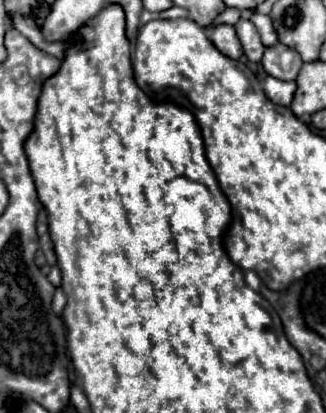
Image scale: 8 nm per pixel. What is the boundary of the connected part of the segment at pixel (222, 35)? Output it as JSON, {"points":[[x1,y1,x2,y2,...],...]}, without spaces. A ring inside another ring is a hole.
{"points":[[219,25,211,31,207,31,207,35,223,55,227,55,231,59,239,59,243,55,243,49,241,49,241,43,237,39,233,25]]}

